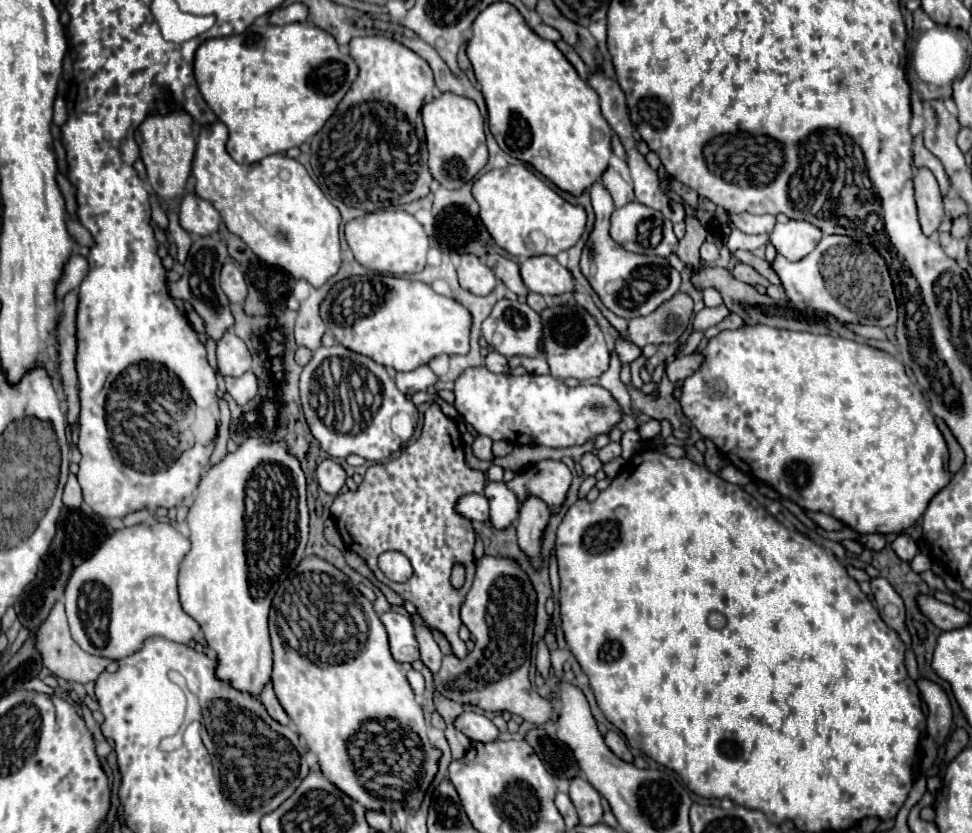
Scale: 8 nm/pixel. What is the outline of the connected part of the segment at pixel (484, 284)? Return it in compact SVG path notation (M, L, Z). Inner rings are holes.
M464 254L458 266L458 282L464 290L478 296L486 296L494 290L496 276L478 256Z

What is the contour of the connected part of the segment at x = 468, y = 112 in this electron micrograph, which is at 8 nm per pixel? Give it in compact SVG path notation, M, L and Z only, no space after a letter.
M446 92L422 108L422 118L426 128L426 146L430 152L428 168L432 178L448 190L460 190L488 162L484 118L480 116L476 102L470 98Z

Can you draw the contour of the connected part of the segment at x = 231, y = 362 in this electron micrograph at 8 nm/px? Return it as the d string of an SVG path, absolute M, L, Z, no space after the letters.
M228 330L216 344L216 358L218 370L224 376L242 376L250 370L252 356L244 344L232 330Z

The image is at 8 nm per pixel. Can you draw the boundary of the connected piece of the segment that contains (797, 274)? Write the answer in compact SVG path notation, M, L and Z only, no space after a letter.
M824 236L820 244L802 260L790 262L778 254L772 268L780 276L782 286L794 304L828 312L844 322L860 322L880 328L896 324L898 304L892 280L876 248L872 250L870 246L854 242L846 236Z

